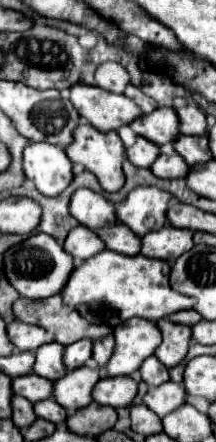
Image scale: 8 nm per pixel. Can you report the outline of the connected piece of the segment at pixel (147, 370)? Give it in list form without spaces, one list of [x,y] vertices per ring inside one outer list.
[[[147,358],[139,370],[143,382],[147,382],[149,386],[159,386],[159,384],[165,384],[169,380],[169,370],[155,358]]]

